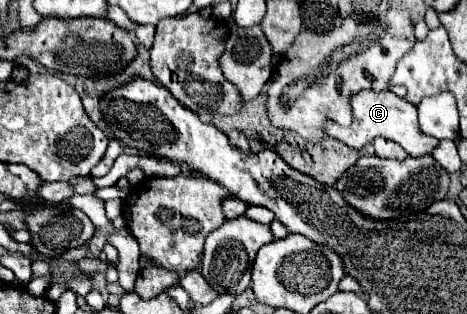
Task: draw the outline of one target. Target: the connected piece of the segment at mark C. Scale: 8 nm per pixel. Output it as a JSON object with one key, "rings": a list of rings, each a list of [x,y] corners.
{"rings":[[[390,89],[386,91],[360,91],[356,95],[350,95],[350,107],[352,107],[352,125],[342,127],[336,121],[328,119],[324,123],[324,133],[328,137],[334,137],[342,143],[346,143],[352,149],[362,149],[366,143],[370,143],[376,137],[384,137],[390,141],[396,141],[398,145],[402,145],[408,155],[412,157],[420,157],[424,153],[430,153],[439,143],[439,140],[424,135],[416,123],[416,107],[406,99],[406,97],[398,97],[396,93],[392,93]]]}

